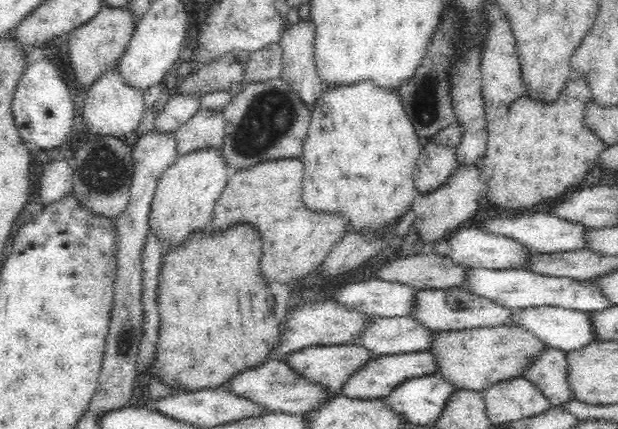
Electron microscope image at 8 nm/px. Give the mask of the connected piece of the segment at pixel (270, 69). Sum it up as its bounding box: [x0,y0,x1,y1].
[228,42,282,96]

